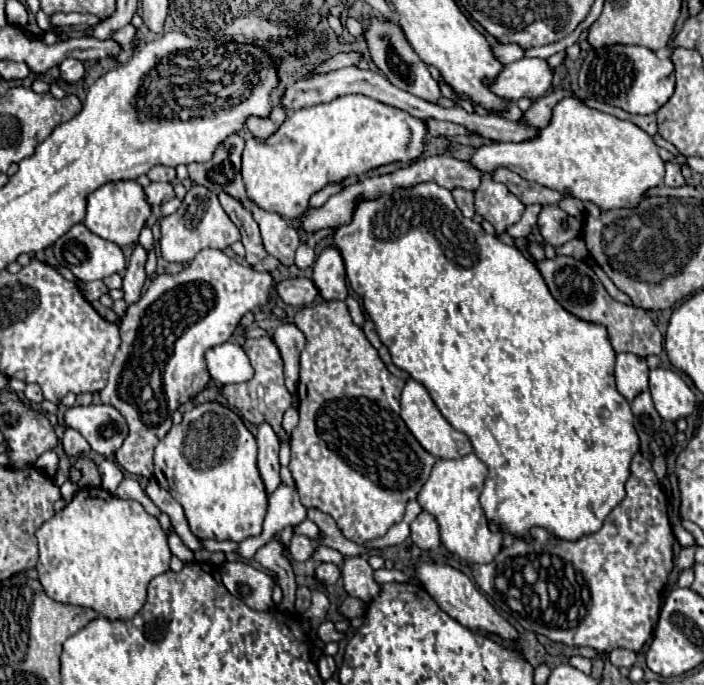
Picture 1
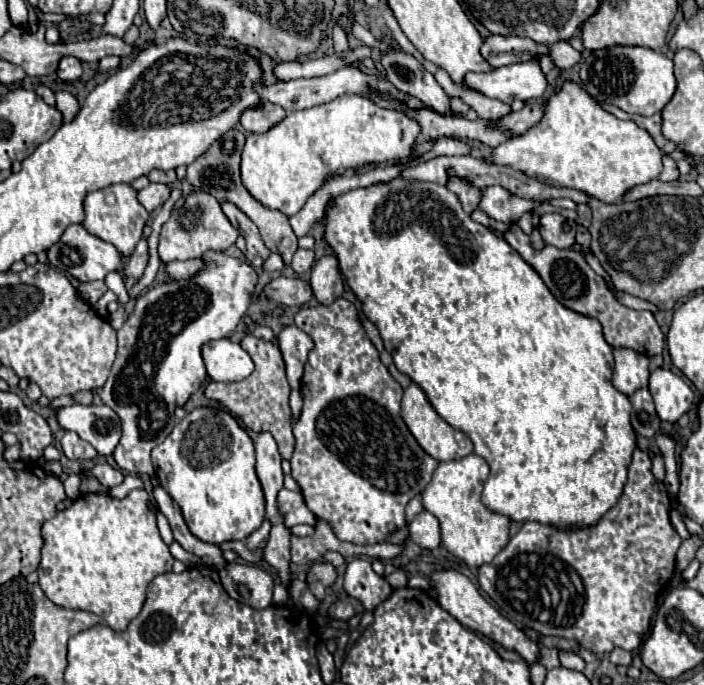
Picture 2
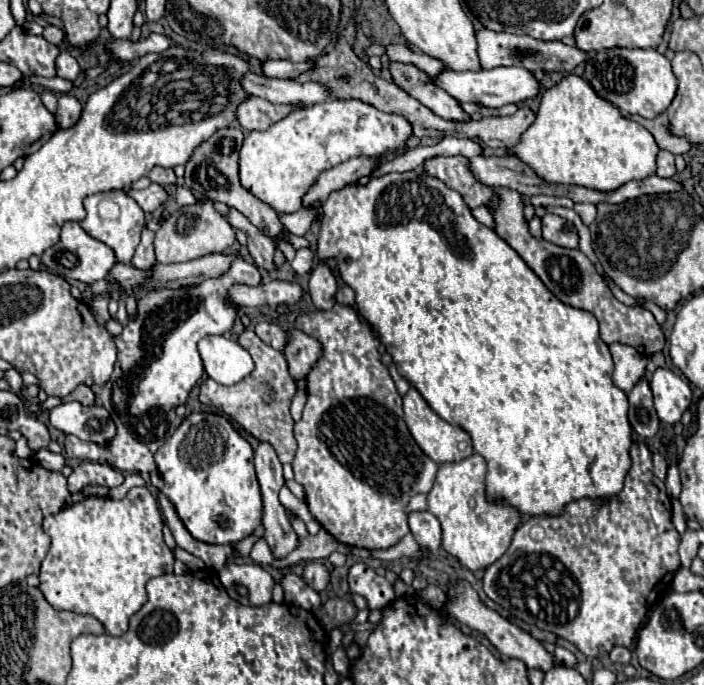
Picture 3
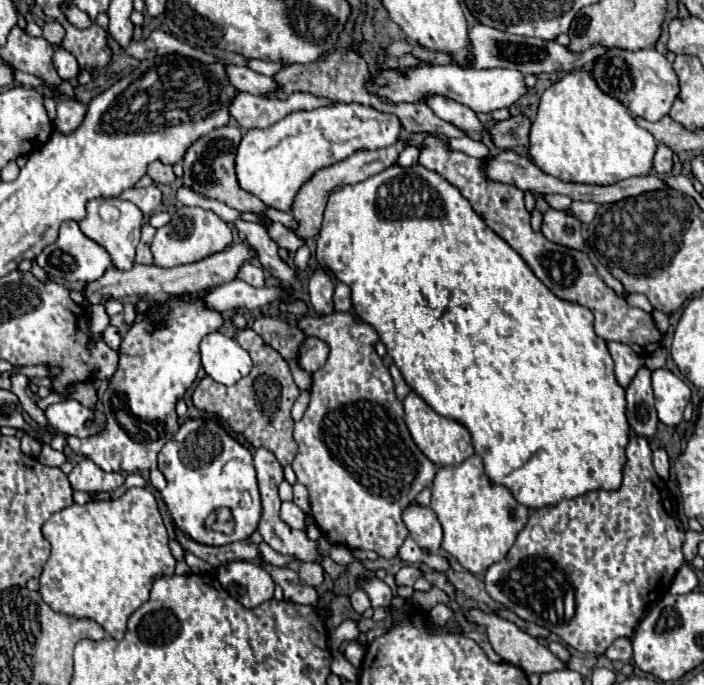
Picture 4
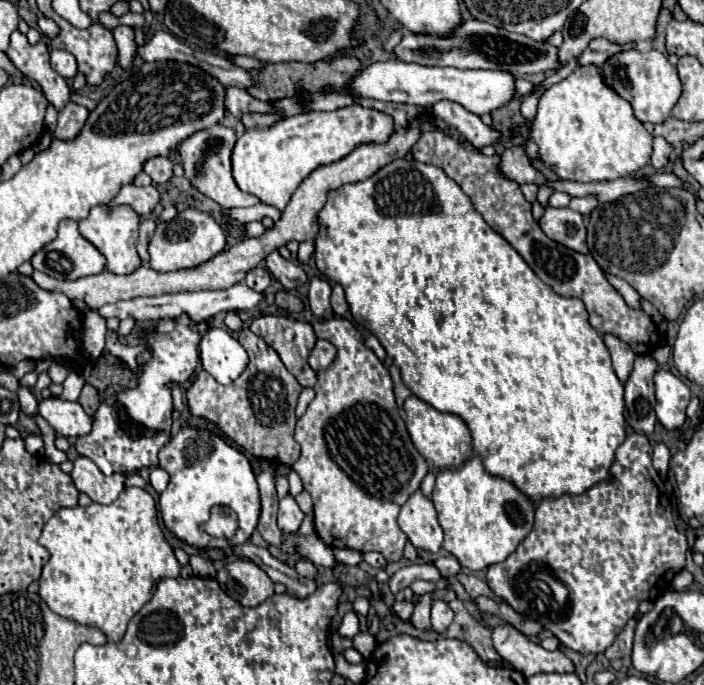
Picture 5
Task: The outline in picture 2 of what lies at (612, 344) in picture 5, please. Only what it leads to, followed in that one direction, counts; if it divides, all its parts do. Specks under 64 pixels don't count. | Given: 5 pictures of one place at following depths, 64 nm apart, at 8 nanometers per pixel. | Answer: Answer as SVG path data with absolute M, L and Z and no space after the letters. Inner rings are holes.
M614 348L614 376L612 384L626 396L630 396L634 390L648 386L648 358L644 354L638 354L630 348Z

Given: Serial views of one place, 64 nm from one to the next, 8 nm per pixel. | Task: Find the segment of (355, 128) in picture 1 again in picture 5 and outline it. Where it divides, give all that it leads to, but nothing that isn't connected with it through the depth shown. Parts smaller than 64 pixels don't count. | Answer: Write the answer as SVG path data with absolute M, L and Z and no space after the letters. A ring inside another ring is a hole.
M360 104L336 112L308 112L284 118L270 128L246 130L232 150L232 172L242 192L254 194L262 204L284 210L292 192L318 166L338 162L358 144L386 142L394 132L394 120Z

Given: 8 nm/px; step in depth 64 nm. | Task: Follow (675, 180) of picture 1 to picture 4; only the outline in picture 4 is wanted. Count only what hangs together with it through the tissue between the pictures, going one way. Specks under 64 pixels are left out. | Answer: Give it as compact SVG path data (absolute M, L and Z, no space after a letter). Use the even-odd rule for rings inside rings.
M658 142L658 150L654 154L654 170L660 176L670 174L670 170L672 170L672 150L662 142Z

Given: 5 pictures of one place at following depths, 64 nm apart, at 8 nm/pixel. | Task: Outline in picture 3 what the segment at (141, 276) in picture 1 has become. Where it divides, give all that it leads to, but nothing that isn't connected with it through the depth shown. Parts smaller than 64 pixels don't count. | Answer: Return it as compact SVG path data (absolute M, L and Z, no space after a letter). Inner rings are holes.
M144 228L142 240L140 240L138 248L136 248L136 254L134 254L132 262L130 262L132 266L142 268L142 270L148 270L148 268L154 266L156 258L154 258L154 246L152 246L152 240L154 240L154 232L148 230L148 228Z

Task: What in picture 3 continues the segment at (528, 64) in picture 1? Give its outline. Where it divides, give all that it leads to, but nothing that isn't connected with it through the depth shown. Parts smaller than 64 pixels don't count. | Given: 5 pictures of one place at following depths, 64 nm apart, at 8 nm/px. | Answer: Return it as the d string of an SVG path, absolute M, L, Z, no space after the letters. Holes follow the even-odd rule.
M442 68L438 76L432 78L432 82L440 88L444 88L452 98L458 102L478 104L482 108L500 108L506 104L518 104L526 98L532 98L540 92L538 82L534 76L524 68L492 68L492 70L476 70L476 72L452 72L450 68Z

